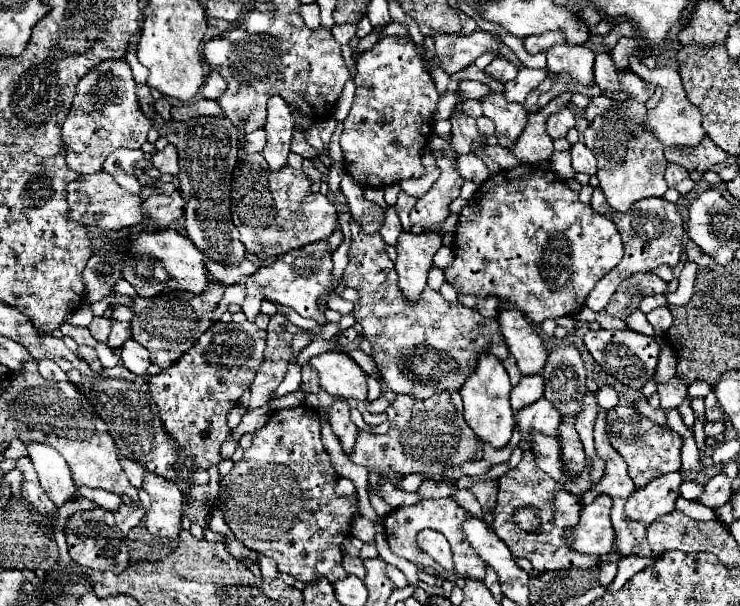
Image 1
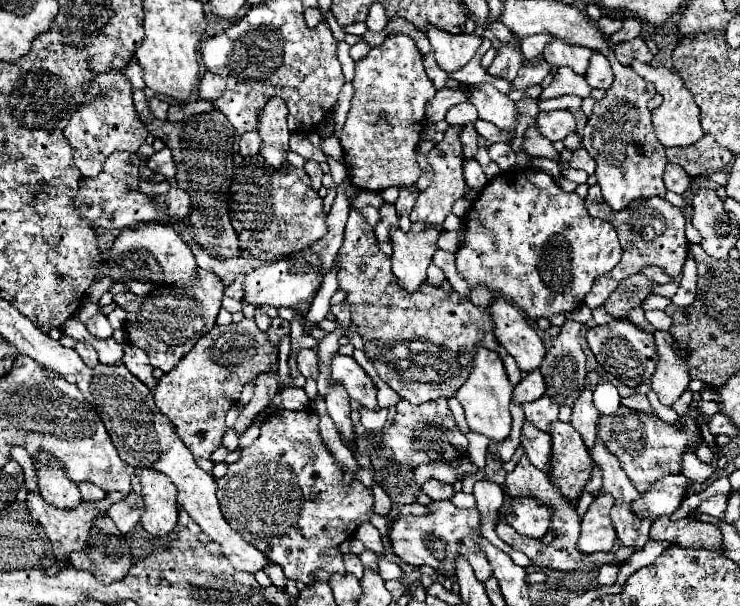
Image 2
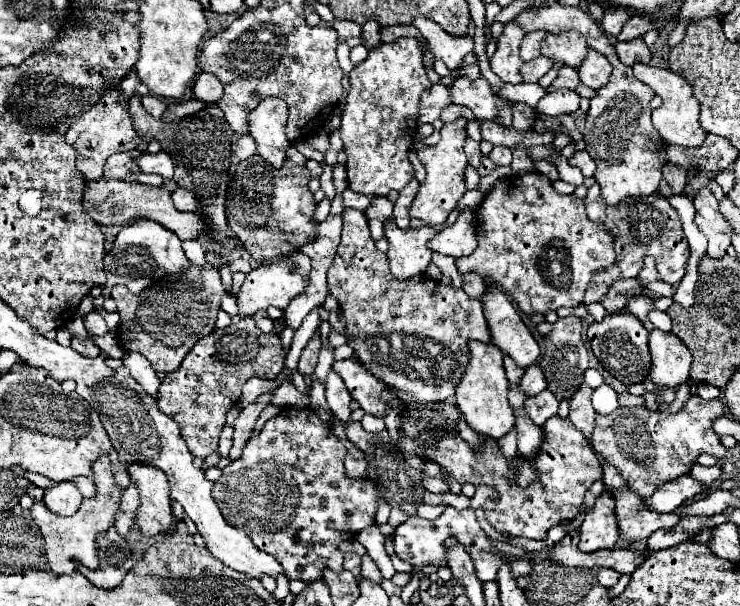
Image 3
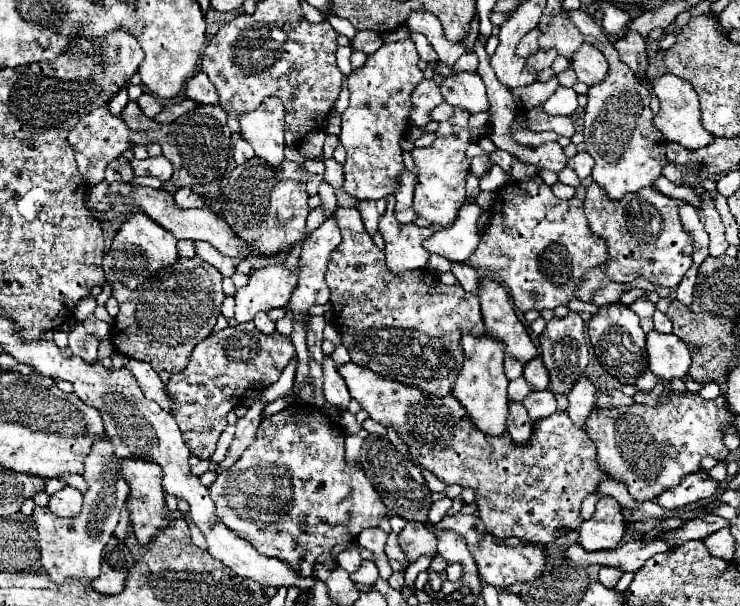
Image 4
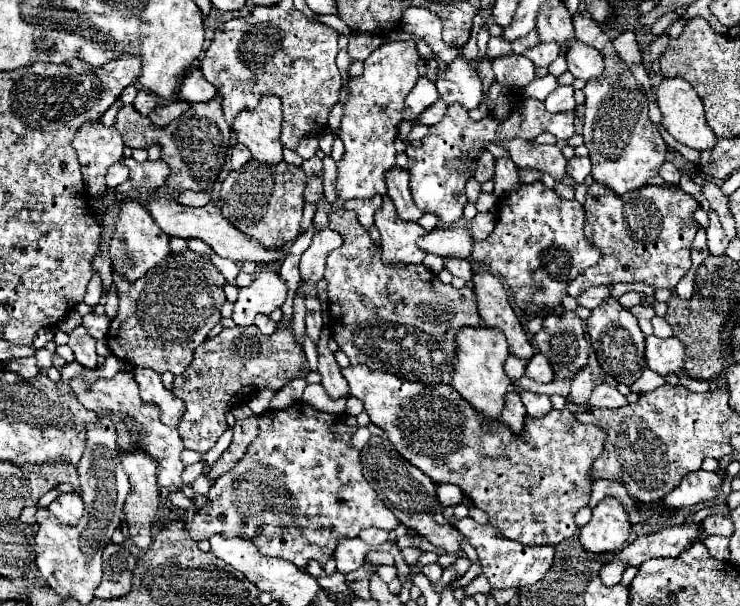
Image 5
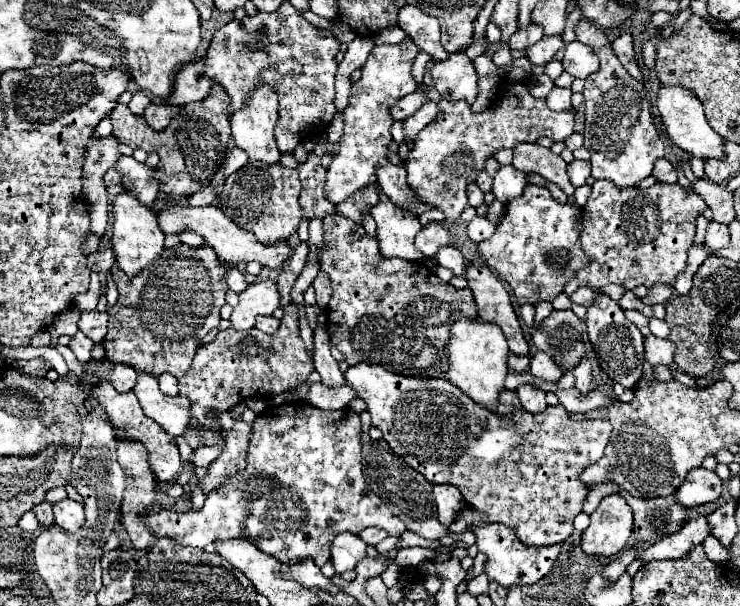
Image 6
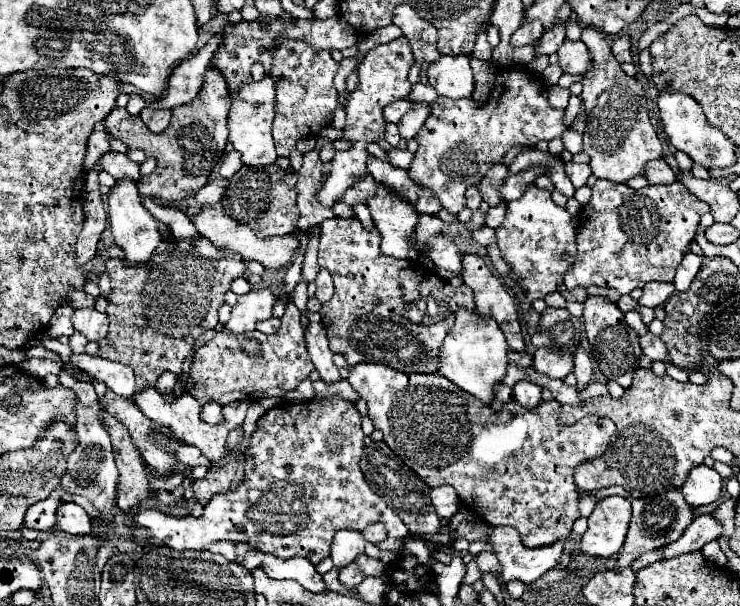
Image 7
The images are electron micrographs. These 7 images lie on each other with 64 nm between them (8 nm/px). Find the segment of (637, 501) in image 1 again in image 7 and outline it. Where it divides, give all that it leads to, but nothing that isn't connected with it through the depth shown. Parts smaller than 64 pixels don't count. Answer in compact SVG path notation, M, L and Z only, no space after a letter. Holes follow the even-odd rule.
M702 464L702 466L696 466L690 470L680 492L684 494L684 500L690 506L712 504L714 500L720 498L722 478L714 468L708 468Z

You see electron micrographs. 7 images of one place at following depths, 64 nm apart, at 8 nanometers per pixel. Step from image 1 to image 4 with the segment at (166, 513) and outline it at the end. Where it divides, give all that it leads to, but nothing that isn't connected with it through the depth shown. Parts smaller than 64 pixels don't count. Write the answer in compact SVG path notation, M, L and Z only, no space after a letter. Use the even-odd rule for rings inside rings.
M124 460L122 462L122 476L126 478L128 486L130 486L130 520L132 520L132 528L134 534L138 538L140 544L144 544L146 540L150 540L158 530L166 528L168 524L168 508L166 508L166 500L164 500L164 488L162 488L162 470L158 464L154 462L146 462L146 460Z

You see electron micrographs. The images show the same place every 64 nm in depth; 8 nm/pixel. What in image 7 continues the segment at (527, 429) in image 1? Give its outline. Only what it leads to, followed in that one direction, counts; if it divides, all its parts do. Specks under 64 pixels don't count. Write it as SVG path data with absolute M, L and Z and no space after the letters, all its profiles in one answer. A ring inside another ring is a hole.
M520 382L514 386L516 402L520 402L524 408L538 408L542 404L542 388L530 382Z

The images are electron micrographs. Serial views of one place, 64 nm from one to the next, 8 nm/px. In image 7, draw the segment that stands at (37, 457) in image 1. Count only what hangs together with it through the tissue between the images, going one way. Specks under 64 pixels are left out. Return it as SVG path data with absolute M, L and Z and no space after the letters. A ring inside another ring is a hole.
M62 502L56 510L56 520L60 530L68 534L88 534L90 532L90 516L84 512L82 506L74 502Z

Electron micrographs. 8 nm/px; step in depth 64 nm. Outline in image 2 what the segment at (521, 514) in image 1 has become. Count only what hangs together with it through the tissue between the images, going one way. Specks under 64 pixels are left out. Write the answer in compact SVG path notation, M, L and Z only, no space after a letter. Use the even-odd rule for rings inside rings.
M510 500L500 508L500 512L516 532L530 538L542 538L550 528L550 508L542 504L536 504L538 508L534 508L534 504L524 502L526 500Z

